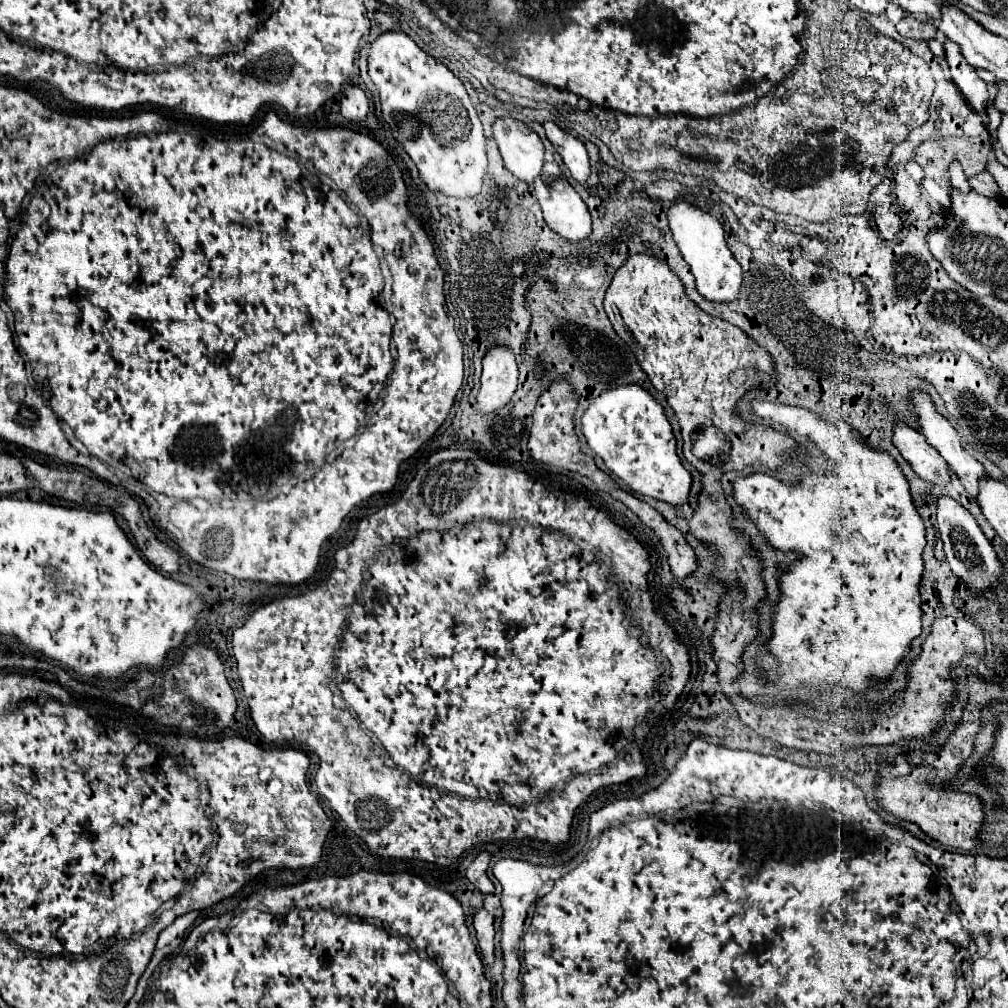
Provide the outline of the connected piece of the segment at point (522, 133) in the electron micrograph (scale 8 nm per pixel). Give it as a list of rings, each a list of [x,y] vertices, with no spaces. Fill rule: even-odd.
[[[499,118],[493,124],[493,138],[501,150],[505,168],[525,184],[533,184],[545,164],[541,138],[517,118]]]

